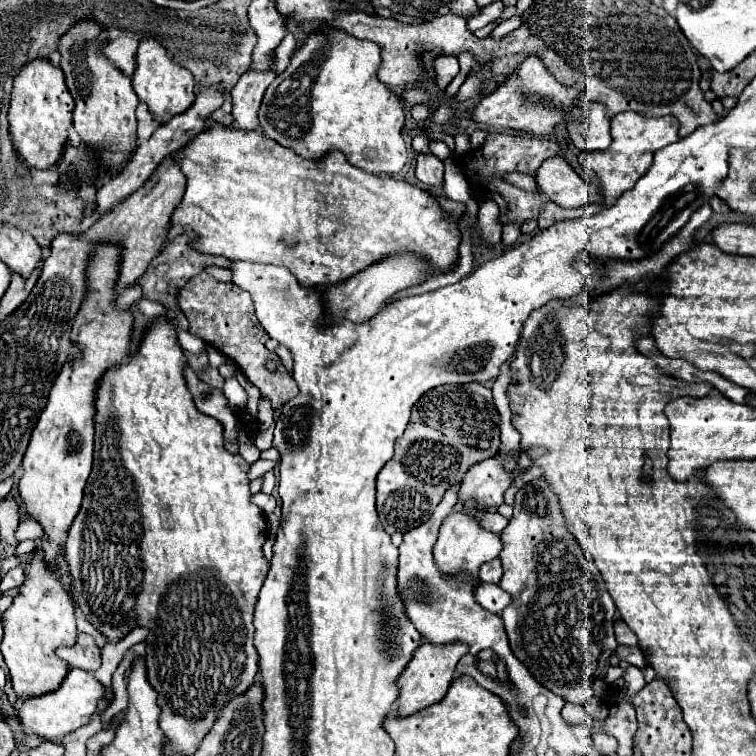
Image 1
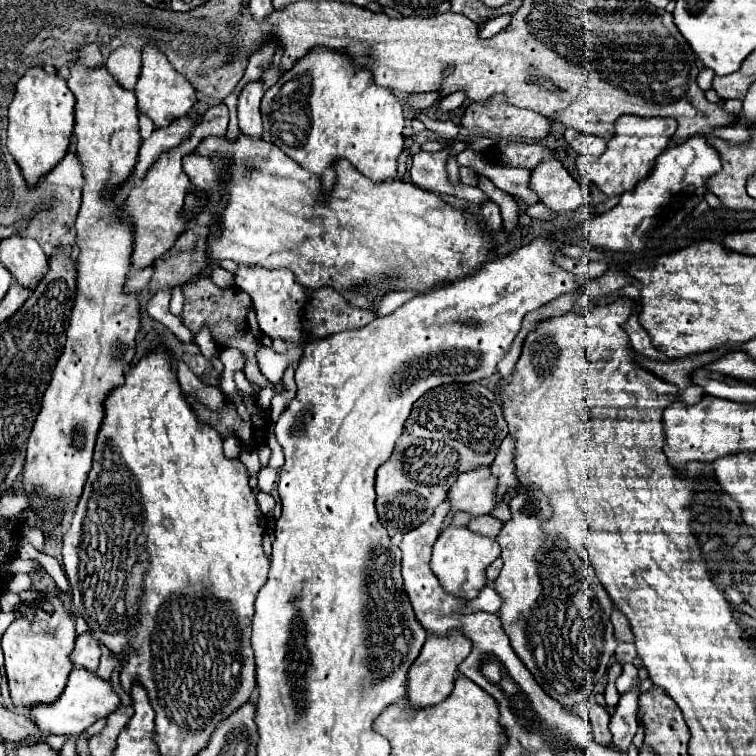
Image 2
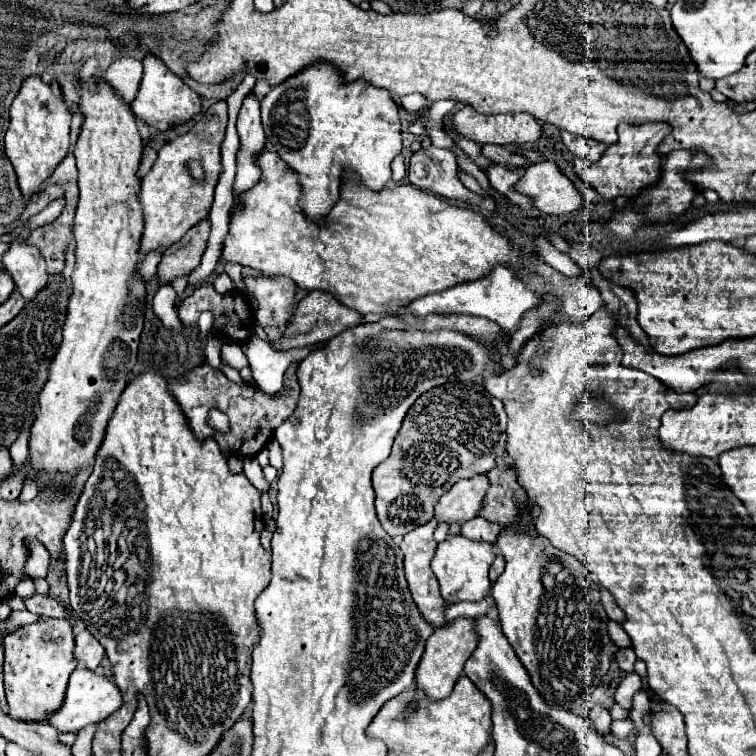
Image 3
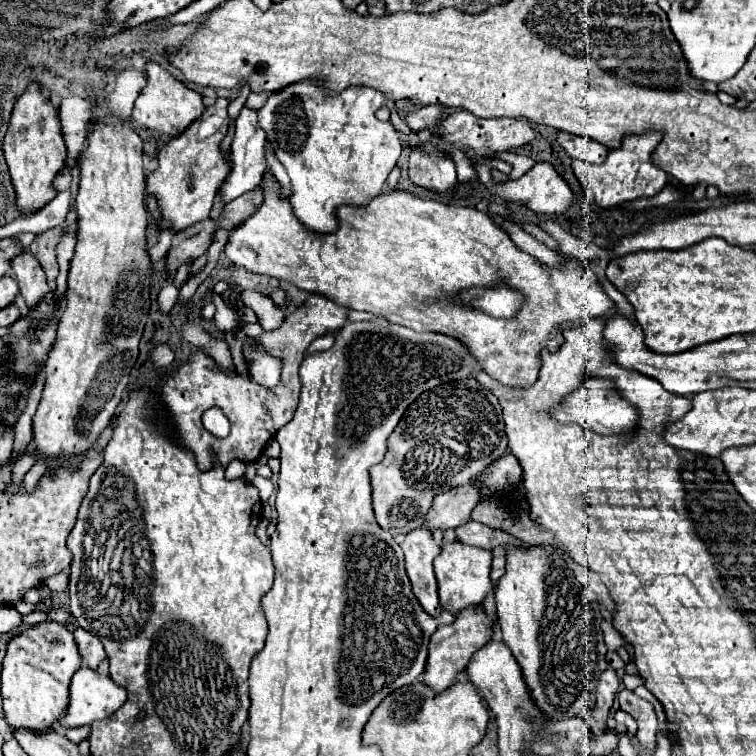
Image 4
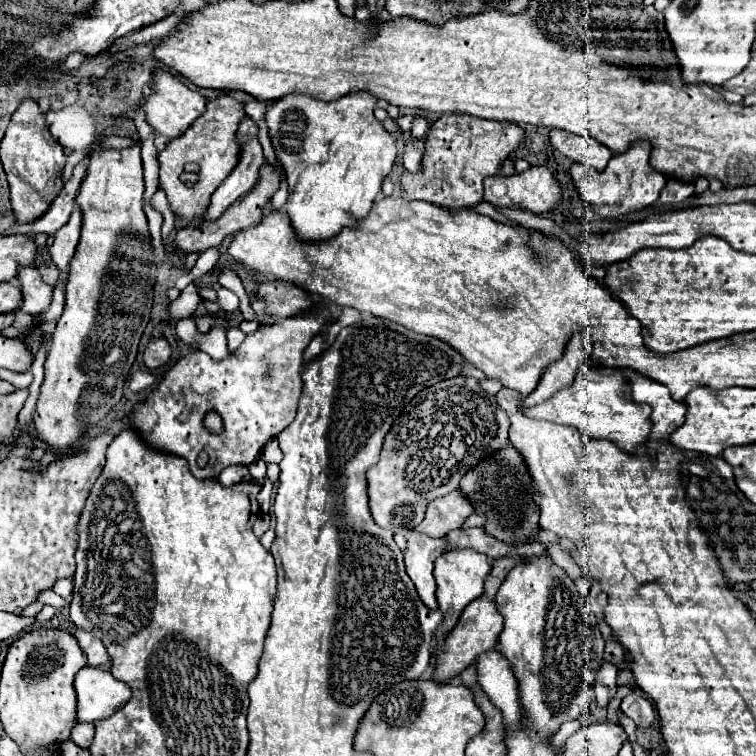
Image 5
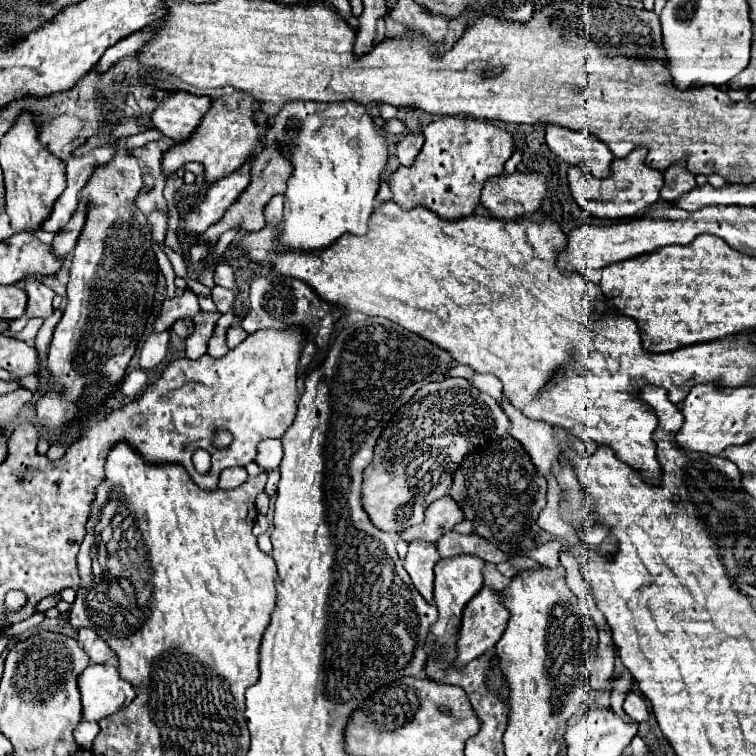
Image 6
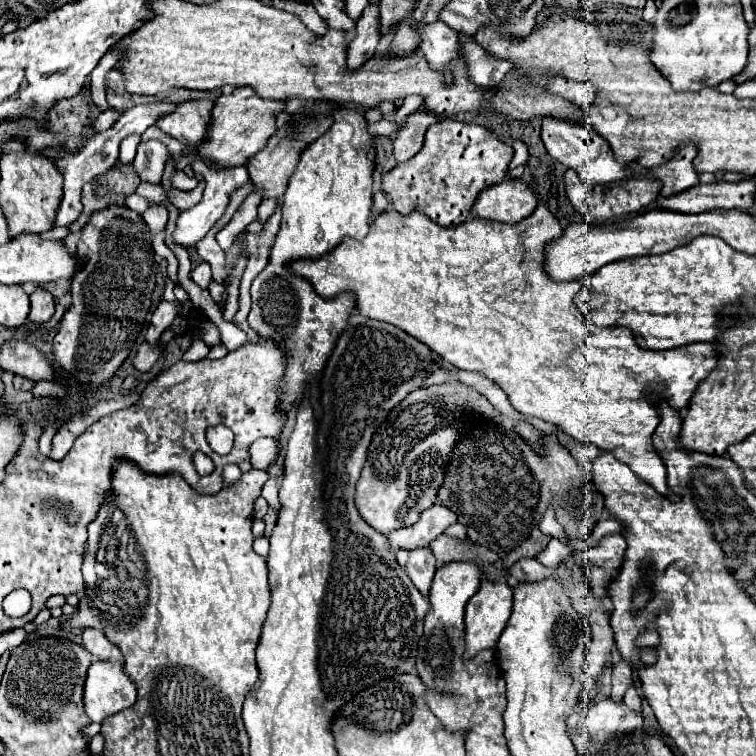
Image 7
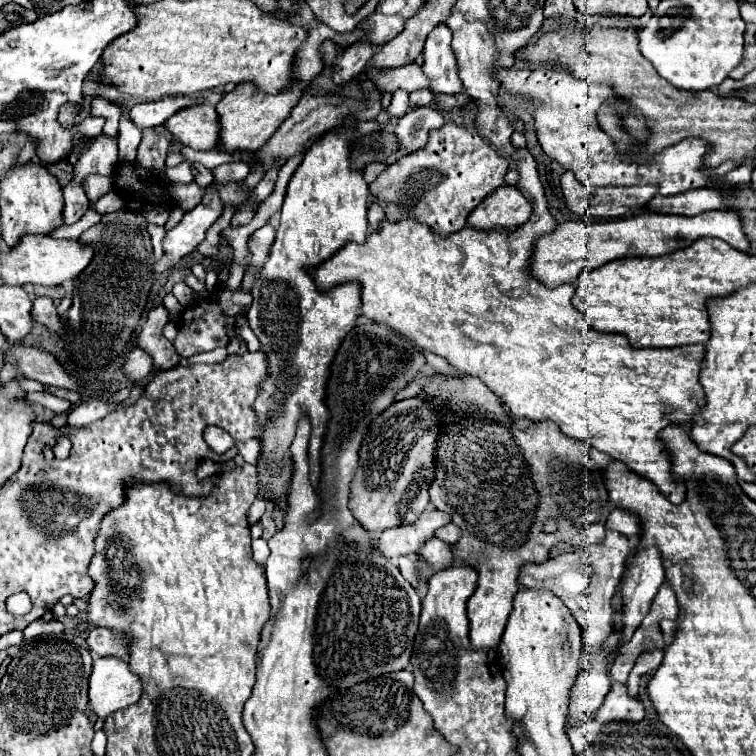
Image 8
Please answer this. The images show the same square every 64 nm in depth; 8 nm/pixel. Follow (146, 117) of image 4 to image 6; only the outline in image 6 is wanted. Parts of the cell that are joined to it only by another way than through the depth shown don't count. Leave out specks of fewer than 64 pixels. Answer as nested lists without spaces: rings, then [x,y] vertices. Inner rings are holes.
[[[170,90],[162,100],[156,100],[156,108],[150,114],[150,120],[156,130],[164,136],[184,142],[190,132],[200,124],[200,118],[208,112],[210,98],[194,96],[182,90]]]

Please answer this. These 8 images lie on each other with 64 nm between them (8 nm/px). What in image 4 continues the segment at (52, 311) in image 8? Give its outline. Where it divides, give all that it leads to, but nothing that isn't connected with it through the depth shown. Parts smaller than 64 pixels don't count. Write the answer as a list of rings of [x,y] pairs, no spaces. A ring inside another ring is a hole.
[[[24,250],[18,256],[14,256],[12,272],[14,272],[14,280],[18,282],[20,294],[24,296],[24,300],[30,308],[36,306],[50,292],[46,274],[44,274],[38,258],[32,252]]]

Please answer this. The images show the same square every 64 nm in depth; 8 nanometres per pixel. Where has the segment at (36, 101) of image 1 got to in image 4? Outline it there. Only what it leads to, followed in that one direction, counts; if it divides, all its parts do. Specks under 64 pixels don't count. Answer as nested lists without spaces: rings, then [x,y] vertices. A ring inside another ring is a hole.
[[[28,88],[28,92],[16,100],[16,108],[12,110],[12,120],[4,136],[4,156],[16,188],[16,204],[22,212],[36,212],[58,194],[52,188],[52,180],[64,168],[66,142],[62,136],[58,108],[44,96],[44,92],[40,92],[40,88]]]

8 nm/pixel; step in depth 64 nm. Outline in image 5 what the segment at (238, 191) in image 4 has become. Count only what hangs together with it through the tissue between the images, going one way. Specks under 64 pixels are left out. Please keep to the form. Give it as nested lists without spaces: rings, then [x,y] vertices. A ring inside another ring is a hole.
[[[244,116],[244,120],[238,124],[236,140],[240,144],[238,164],[224,184],[220,184],[220,188],[216,188],[212,194],[206,220],[216,220],[236,198],[250,192],[260,176],[260,168],[266,164],[262,146],[258,142],[258,126],[250,116]]]

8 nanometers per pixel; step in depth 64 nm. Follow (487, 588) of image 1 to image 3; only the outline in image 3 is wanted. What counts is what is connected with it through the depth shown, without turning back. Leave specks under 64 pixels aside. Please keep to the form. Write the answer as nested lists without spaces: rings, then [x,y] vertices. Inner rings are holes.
[[[488,594],[484,596],[482,600],[478,602],[458,602],[458,604],[452,604],[448,606],[448,612],[446,612],[446,618],[448,620],[456,620],[460,616],[466,616],[466,618],[476,618],[476,616],[482,616],[488,612],[490,606],[494,606],[494,598]]]

